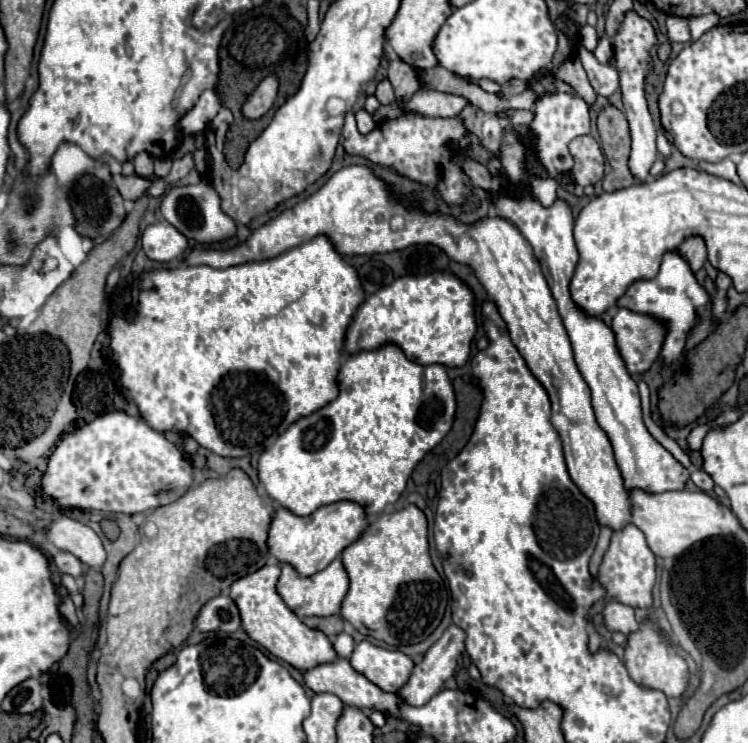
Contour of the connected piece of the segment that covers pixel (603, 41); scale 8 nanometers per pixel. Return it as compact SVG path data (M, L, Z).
M606 35L599 39L598 45L593 54L600 63L609 63L611 57L613 56L613 49L611 41Z

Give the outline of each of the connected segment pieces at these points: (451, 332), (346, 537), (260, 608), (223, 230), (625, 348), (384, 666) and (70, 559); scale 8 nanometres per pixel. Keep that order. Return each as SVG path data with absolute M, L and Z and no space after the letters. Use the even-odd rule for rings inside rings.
M450 271L398 277L392 285L382 287L358 307L346 335L346 351L358 353L362 349L394 343L408 359L420 365L442 363L446 367L460 367L470 357L470 345L478 329L474 305L472 289Z
M338 501L316 509L308 517L294 515L286 507L276 507L274 521L268 533L270 553L280 563L290 563L302 577L310 577L332 563L348 545L352 545L368 527L364 507L354 501Z
M266 565L260 571L246 575L232 585L230 597L236 601L236 605L240 609L242 627L246 629L246 633L254 641L264 645L272 655L290 663L294 669L298 669L302 673L306 673L308 669L312 669L316 665L332 663L334 659L338 659L336 649L332 647L332 641L322 631L306 627L296 617L296 613L292 609L288 609L288 605L280 599L278 591L276 591L278 577L280 577L280 567Z
M198 183L198 185L168 189L162 197L160 213L180 233L184 233L188 239L194 239L198 243L222 241L222 239L228 239L236 233L236 223L222 211L220 197L210 183Z
M620 307L612 319L612 331L616 335L616 347L624 365L630 373L646 373L652 363L660 357L660 347L664 345L664 335L668 329L662 327L652 315L640 315Z
M360 641L354 647L350 663L384 691L398 691L414 669L414 661L408 655L372 645L368 641Z
M58 553L52 559L54 559L56 567L60 569L60 573L70 573L74 579L82 577L82 563L72 553Z

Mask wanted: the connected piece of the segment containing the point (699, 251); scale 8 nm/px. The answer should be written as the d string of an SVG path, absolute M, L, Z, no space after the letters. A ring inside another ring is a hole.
M690 235L680 247L678 247L680 255L684 255L692 267L692 271L698 271L704 261L706 261L706 243L704 239L700 239L700 235Z

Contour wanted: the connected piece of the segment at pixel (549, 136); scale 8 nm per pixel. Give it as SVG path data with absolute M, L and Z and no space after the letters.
M558 93L552 97L542 97L534 107L534 121L530 123L534 131L534 147L536 157L542 161L542 165L548 169L548 173L554 177L558 173L572 169L572 155L568 153L568 143L576 139L578 135L590 133L590 113L588 105L582 97L570 95L570 93Z

